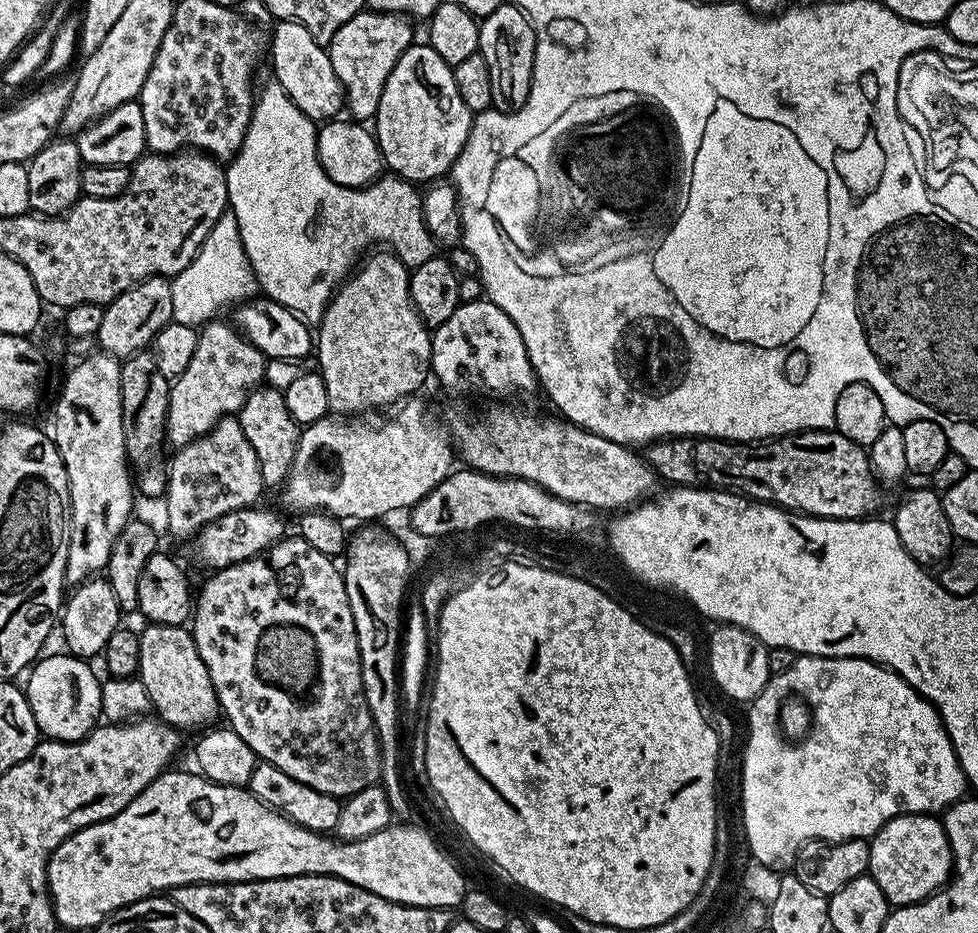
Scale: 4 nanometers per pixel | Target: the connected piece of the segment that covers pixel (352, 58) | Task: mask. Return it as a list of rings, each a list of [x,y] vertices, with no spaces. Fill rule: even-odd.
[[[365,10],[350,18],[326,45],[334,74],[338,74],[338,82],[344,87],[346,112],[352,120],[368,122],[375,117],[390,70],[394,70],[398,58],[414,43],[408,24],[411,23],[405,17],[394,12]]]

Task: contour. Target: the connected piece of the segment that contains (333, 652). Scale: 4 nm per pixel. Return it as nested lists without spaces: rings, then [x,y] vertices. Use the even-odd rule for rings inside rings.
[[[298,534],[285,535],[273,548],[253,560],[238,562],[234,566],[226,566],[211,573],[212,577],[201,586],[194,598],[194,611],[190,617],[190,631],[198,646],[198,654],[202,662],[206,662],[206,670],[210,674],[210,682],[216,691],[223,719],[254,750],[254,754],[265,764],[278,766],[282,774],[290,774],[298,782],[318,790],[322,794],[330,794],[337,798],[349,798],[360,790],[375,785],[382,776],[380,762],[380,738],[364,700],[362,686],[362,670],[358,654],[358,640],[354,630],[354,614],[350,614],[350,602],[346,598],[346,586],[341,569],[331,556],[314,550],[310,542],[306,542]]]

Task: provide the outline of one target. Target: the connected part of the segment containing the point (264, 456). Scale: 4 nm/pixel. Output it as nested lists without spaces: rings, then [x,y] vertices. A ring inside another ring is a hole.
[[[257,386],[246,398],[238,413],[242,434],[254,446],[254,454],[258,458],[260,473],[265,485],[279,486],[283,484],[292,468],[296,447],[300,444],[301,425],[298,424],[287,409],[284,392],[269,386]]]

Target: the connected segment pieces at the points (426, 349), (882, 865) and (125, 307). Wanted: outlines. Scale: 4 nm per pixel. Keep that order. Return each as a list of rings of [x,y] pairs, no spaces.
[[[376,250],[373,252],[376,252],[376,253],[374,253],[373,256],[370,257],[369,260],[365,262],[365,264],[363,261],[363,263],[361,263],[359,267],[357,267],[355,271],[353,271],[351,275],[349,275],[348,279],[345,280],[344,283],[341,284],[340,287],[337,288],[335,292],[333,292],[332,300],[326,306],[326,310],[324,311],[324,316],[323,318],[321,318],[320,323],[318,325],[318,339],[315,341],[315,344],[314,344],[314,356],[318,361],[318,371],[320,373],[320,376],[325,380],[326,393],[327,393],[327,397],[329,398],[330,409],[333,413],[343,414],[345,417],[348,417],[348,418],[355,417],[357,414],[364,414],[360,412],[368,412],[371,410],[371,408],[378,407],[379,404],[393,403],[392,405],[395,405],[397,402],[403,401],[405,398],[411,397],[413,394],[419,393],[416,391],[418,391],[419,388],[422,387],[423,384],[427,382],[427,380],[430,380],[430,373],[432,370],[432,332],[430,331],[428,325],[424,323],[423,318],[416,312],[415,308],[412,307],[412,299],[410,298],[410,286],[408,285],[408,277],[410,275],[409,265],[403,264],[401,260],[399,260],[396,256],[393,256],[392,253],[387,250]]]
[[[935,815],[899,816],[882,826],[868,845],[868,872],[882,886],[889,905],[918,904],[940,891],[952,875],[952,851],[943,823]]]
[[[162,276],[146,278],[106,305],[98,337],[99,347],[117,358],[127,358],[135,352],[145,351],[155,341],[156,335],[173,323],[173,310],[171,279]]]

